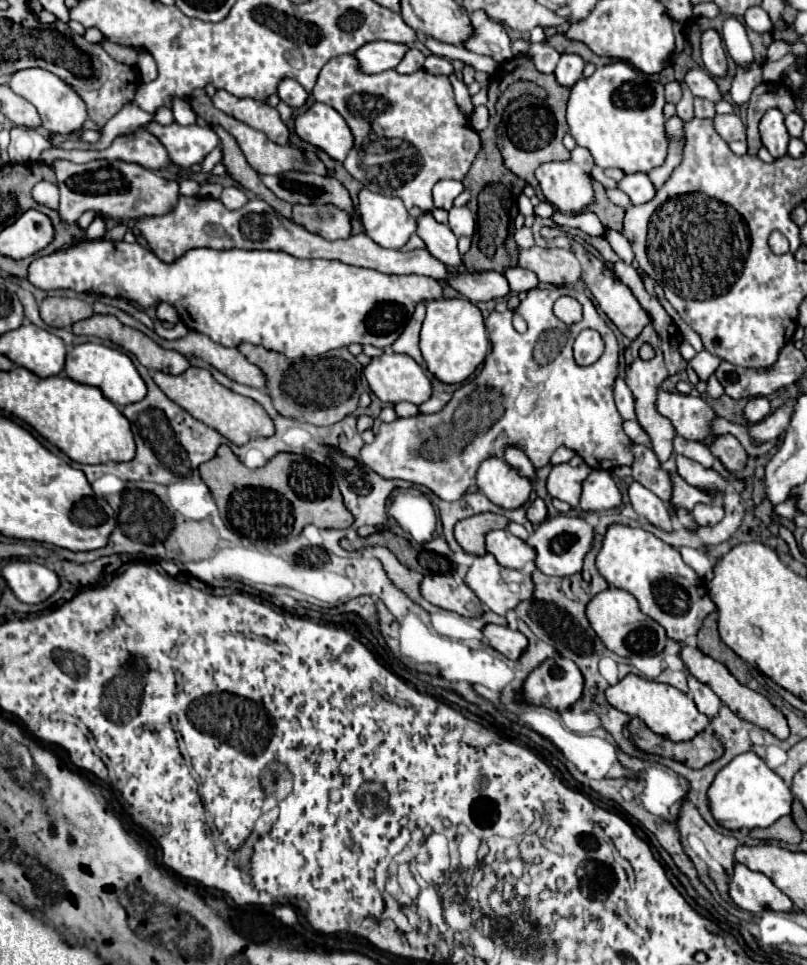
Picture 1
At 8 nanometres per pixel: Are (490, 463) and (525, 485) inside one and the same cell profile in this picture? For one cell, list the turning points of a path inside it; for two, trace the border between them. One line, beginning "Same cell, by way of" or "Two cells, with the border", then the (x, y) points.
Same cell, by way of (519, 485)

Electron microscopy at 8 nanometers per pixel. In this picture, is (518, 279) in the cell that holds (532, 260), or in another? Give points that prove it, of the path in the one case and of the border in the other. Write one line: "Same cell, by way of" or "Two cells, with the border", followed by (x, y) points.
Two cells, with the border (518, 265), (521, 268), (526, 268), (527, 270), (531, 270), (531, 272), (537, 274), (541, 286)

